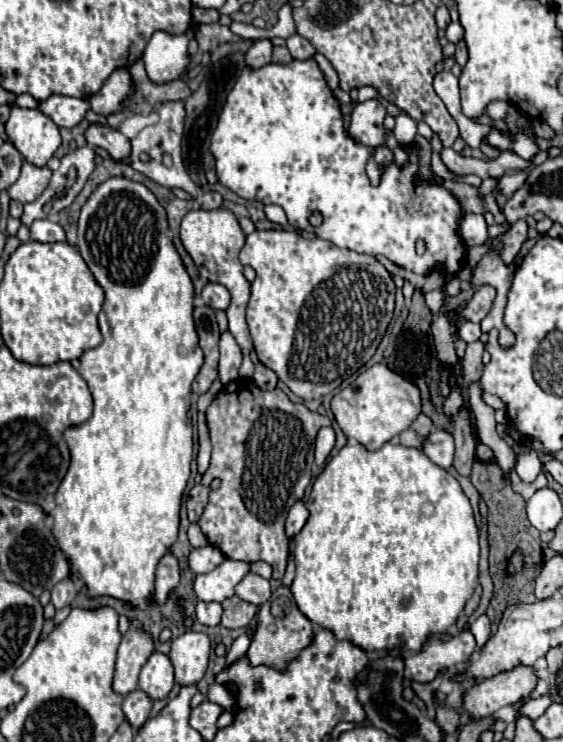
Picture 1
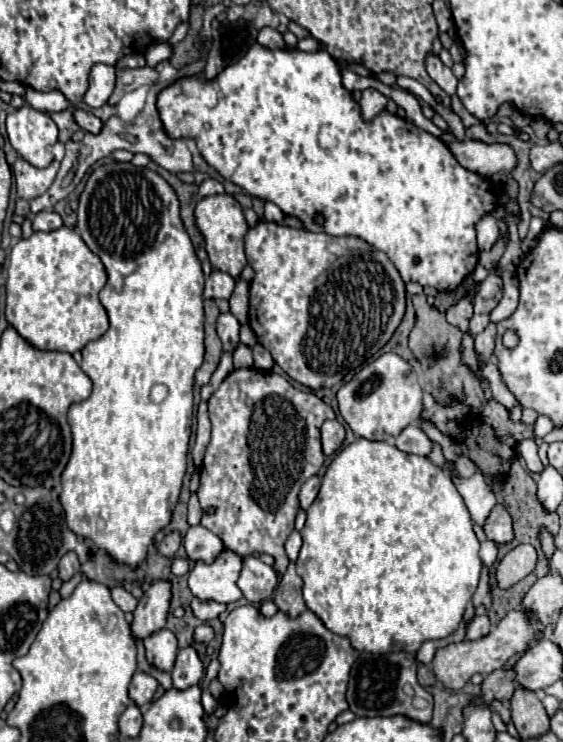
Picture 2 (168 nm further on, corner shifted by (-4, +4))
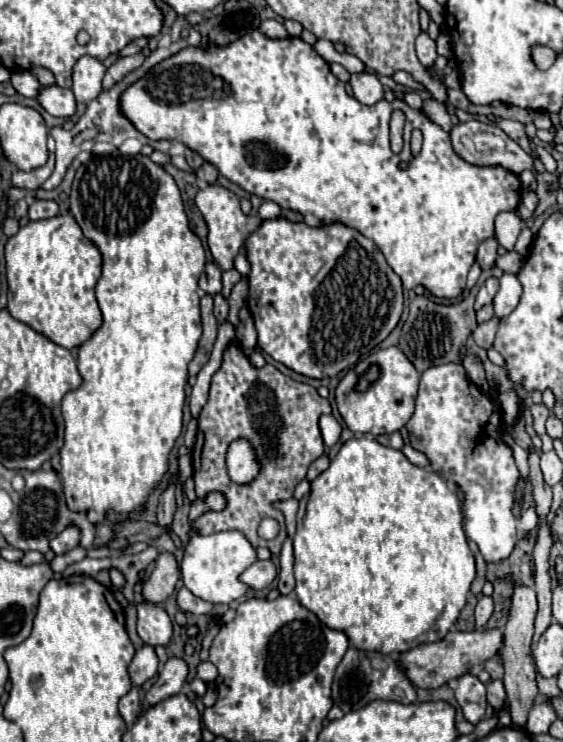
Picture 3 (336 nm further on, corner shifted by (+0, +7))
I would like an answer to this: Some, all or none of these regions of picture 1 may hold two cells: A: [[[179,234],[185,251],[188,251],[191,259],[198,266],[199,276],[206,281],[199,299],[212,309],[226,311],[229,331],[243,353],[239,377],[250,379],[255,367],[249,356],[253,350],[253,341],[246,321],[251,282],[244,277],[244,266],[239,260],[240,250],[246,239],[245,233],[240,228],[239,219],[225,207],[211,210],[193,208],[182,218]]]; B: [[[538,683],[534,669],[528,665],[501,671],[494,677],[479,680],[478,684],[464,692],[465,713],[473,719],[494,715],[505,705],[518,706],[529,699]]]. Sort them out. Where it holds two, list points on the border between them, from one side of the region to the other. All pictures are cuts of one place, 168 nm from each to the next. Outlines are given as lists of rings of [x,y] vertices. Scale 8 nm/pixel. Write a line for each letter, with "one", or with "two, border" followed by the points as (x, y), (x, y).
A: two, border (206, 282), (219, 282), (229, 292), (230, 299), (226, 310)
B: one

